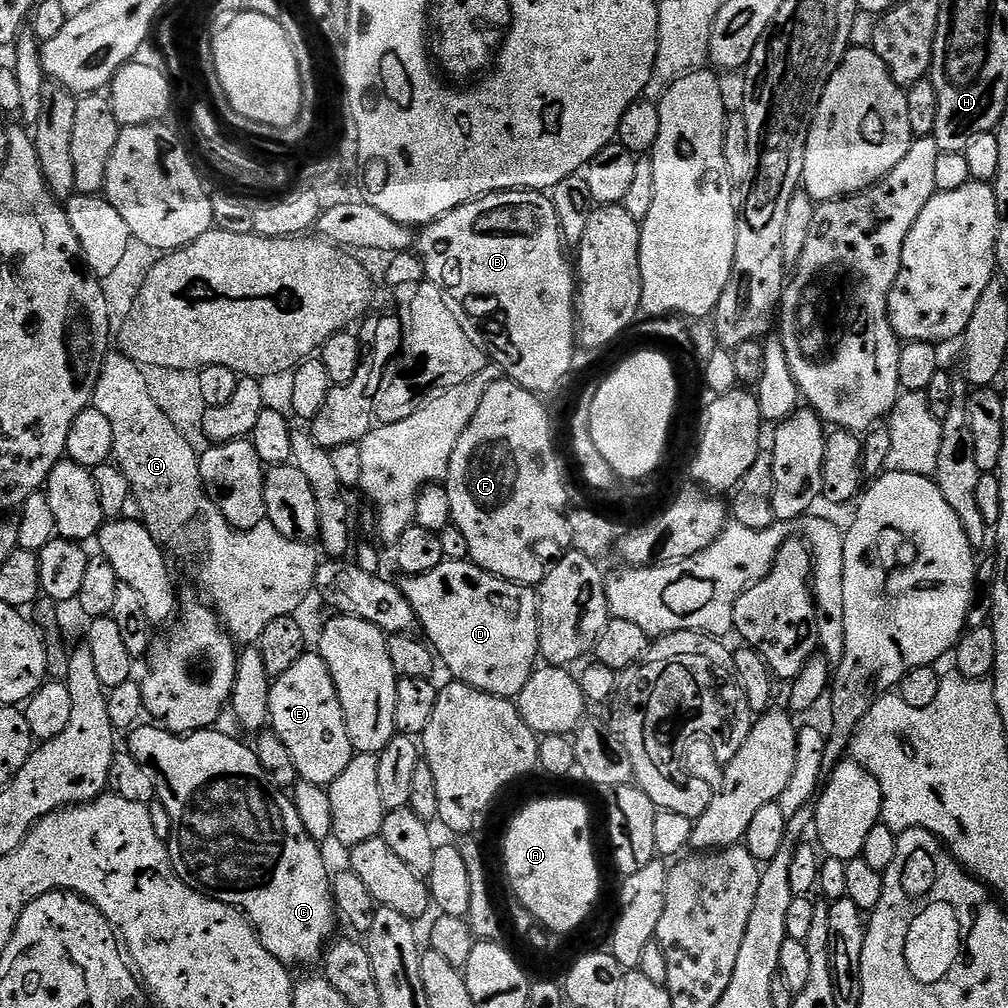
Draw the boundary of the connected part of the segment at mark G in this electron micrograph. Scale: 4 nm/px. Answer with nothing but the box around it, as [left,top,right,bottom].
[91,350,322,645]

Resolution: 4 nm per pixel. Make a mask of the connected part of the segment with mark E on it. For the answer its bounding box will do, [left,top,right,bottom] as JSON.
[270,651,354,786]

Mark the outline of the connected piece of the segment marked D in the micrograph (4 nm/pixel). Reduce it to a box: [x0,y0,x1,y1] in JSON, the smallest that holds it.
[399,559,540,698]

